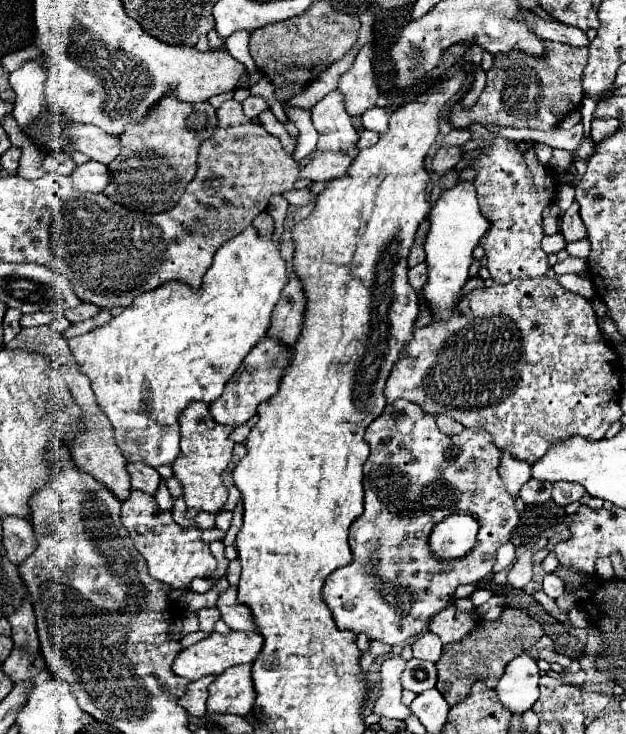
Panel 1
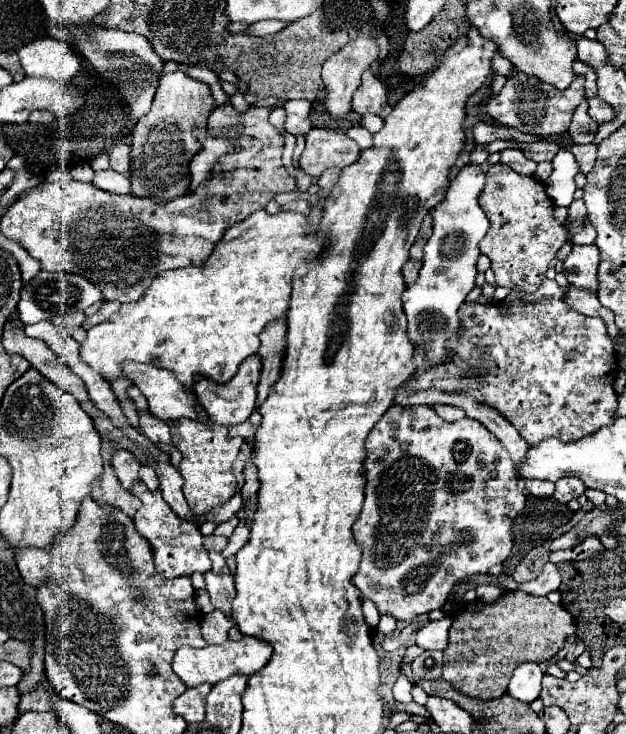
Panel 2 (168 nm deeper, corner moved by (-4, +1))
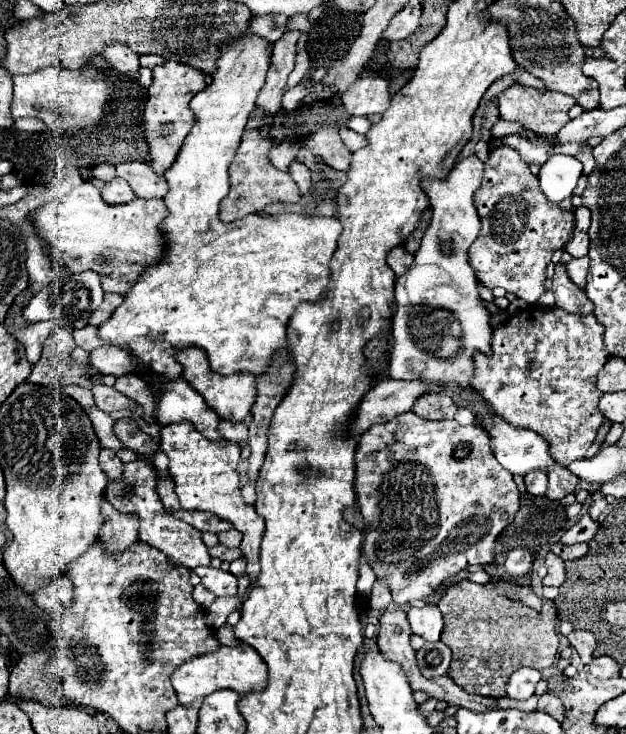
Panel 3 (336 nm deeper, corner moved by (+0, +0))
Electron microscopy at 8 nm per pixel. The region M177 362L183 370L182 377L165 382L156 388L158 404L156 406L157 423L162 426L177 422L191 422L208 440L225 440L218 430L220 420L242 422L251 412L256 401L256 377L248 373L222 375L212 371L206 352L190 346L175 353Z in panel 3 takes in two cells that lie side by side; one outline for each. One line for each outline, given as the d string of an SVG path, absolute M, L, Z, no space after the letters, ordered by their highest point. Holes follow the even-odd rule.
M194 346L177 350L175 357L183 370L182 378L184 378L187 384L190 384L198 394L202 395L205 404L213 408L220 419L238 423L242 422L244 418L248 416L254 401L256 401L256 377L248 373L236 373L231 375L218 374L212 371L206 352Z
M184 378L165 382L156 388L158 404L156 406L157 423L162 426L177 422L191 422L208 440L225 440L218 430L220 417L213 408L205 404L204 398L198 394Z

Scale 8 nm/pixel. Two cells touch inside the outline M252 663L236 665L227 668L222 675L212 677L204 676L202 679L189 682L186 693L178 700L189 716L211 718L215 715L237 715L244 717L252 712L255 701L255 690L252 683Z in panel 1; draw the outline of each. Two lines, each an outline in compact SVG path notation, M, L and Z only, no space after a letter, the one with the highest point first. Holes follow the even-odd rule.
M252 663L227 668L208 686L205 717L237 715L252 712L255 690L252 683Z
M209 675L188 683L186 693L179 698L178 705L181 705L190 717L205 716L206 700L209 695L208 686L213 680L215 680L215 677Z

